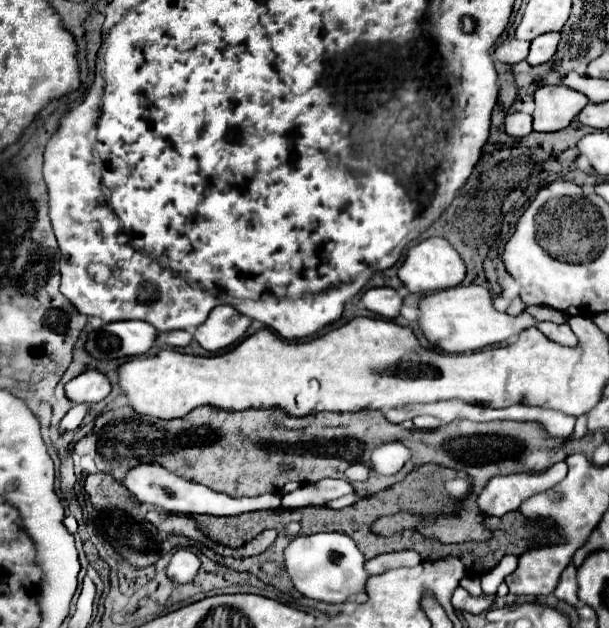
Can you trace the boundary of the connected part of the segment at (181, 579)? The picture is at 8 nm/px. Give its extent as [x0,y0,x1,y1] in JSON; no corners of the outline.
[166,549,200,585]

